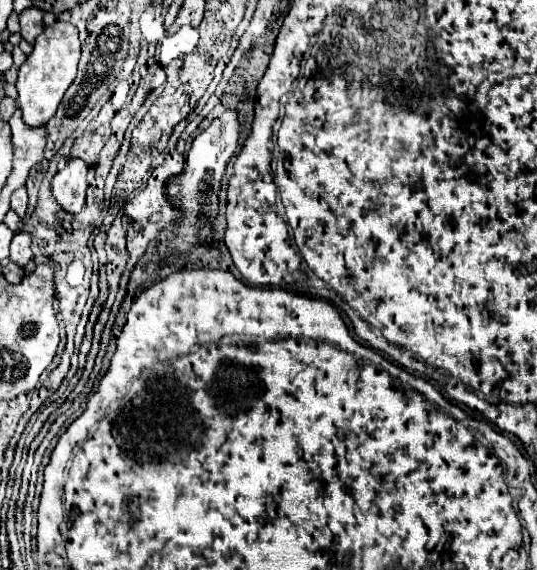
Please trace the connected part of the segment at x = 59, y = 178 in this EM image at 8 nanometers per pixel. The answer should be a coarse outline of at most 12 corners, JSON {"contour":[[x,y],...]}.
{"contour":[[69,159],[51,179],[51,193],[65,213],[85,205],[87,165]]}

